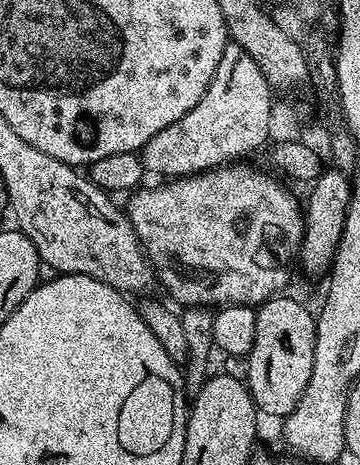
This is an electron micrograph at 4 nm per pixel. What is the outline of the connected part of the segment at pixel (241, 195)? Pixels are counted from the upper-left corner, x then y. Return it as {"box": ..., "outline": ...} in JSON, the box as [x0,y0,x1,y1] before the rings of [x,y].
{"box":[126,161,304,309],"outline":[[[233,161],[198,175],[161,182],[164,183],[161,187],[145,186],[131,192],[129,199],[132,200],[126,206],[128,220],[144,246],[159,286],[168,290],[169,300],[177,299],[184,307],[209,309],[230,303],[259,305],[273,298],[287,281],[288,262],[297,258],[304,237],[301,200],[299,203],[274,176],[267,175],[272,173],[244,163]]]}

